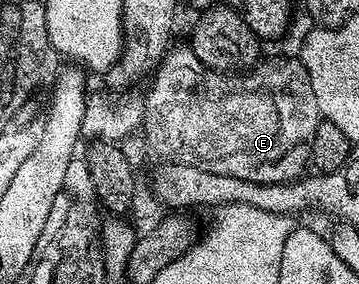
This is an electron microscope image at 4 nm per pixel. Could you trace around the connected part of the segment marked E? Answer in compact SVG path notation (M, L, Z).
M185 45L185 47L177 48L174 46L166 51L164 58L161 59L152 74L152 77L154 76L153 85L149 93L144 96L143 132L145 131L145 139L149 142L150 149L158 155L156 158L167 163L195 165L195 169L207 169L207 173L223 173L227 177L239 177L243 181L255 181L256 183L291 183L295 179L302 178L310 166L309 150L311 141L315 141L315 129L319 122L315 93L311 93L311 81L307 77L307 69L301 64L300 58L267 59L258 62L256 67L244 73L222 73L203 66L199 57L195 57L192 46Z

